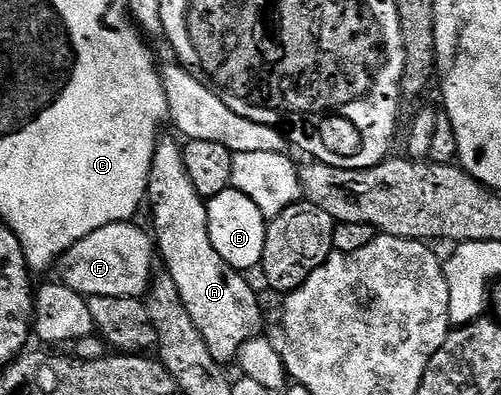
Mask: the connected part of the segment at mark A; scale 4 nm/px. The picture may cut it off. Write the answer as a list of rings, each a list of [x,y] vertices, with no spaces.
[[[159,138],[150,170],[148,207],[150,203],[150,211],[154,214],[152,235],[156,240],[156,251],[161,262],[162,259],[166,262],[165,270],[172,281],[176,281],[184,309],[188,309],[188,317],[192,317],[196,329],[200,329],[208,353],[212,353],[220,364],[233,364],[238,350],[250,339],[259,338],[262,307],[258,304],[257,293],[246,280],[249,278],[216,253],[208,233],[207,200],[196,193],[196,185],[184,167],[183,144],[174,139]]]

